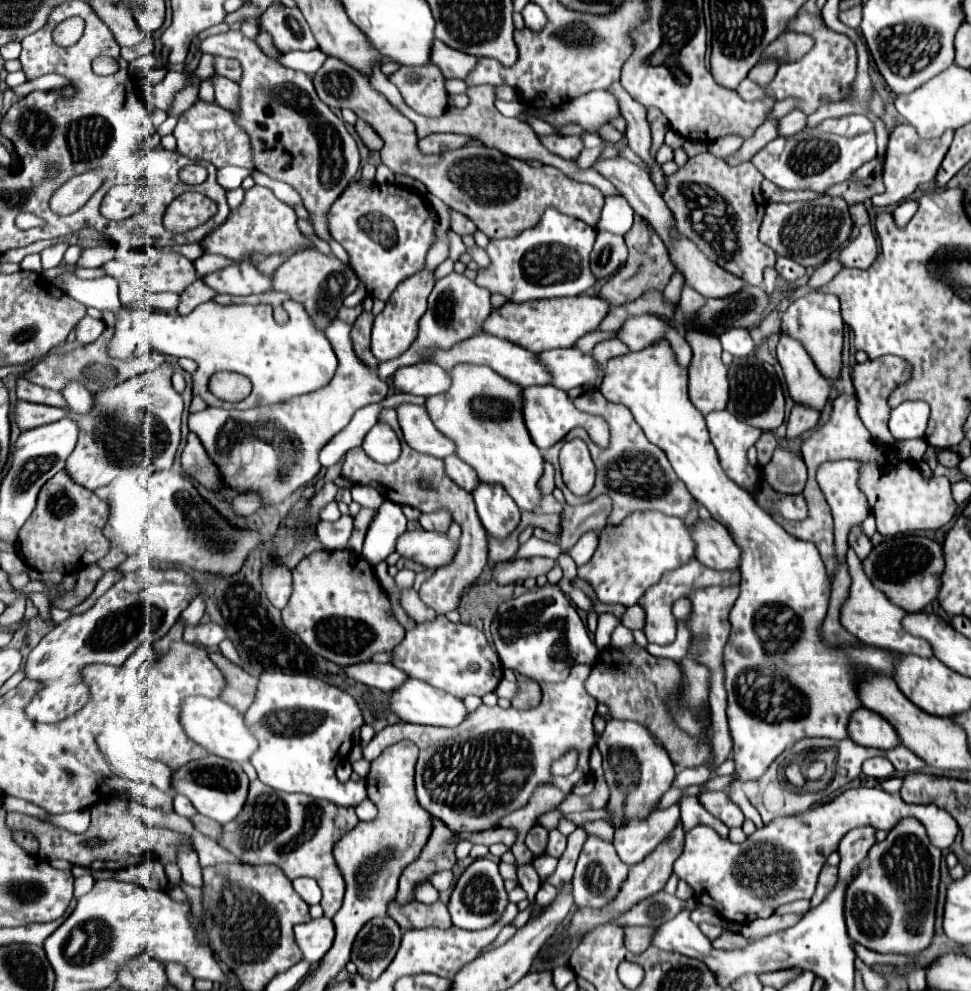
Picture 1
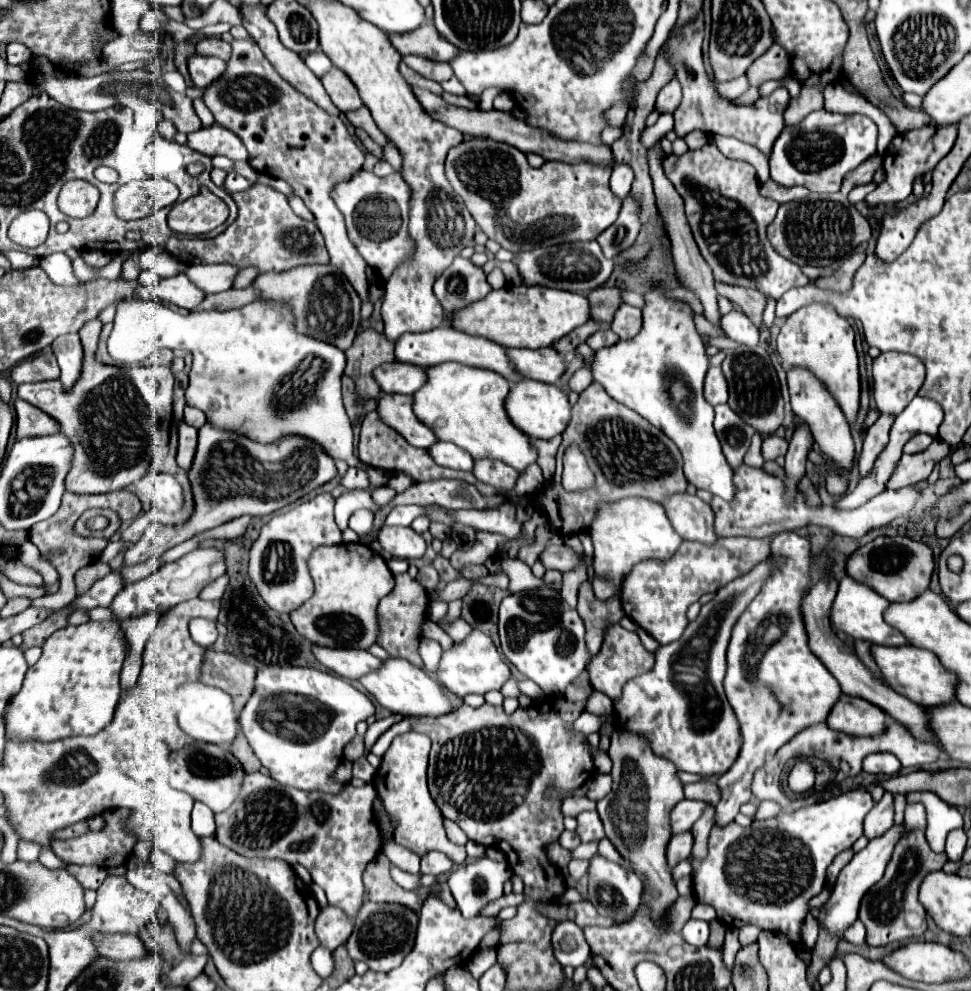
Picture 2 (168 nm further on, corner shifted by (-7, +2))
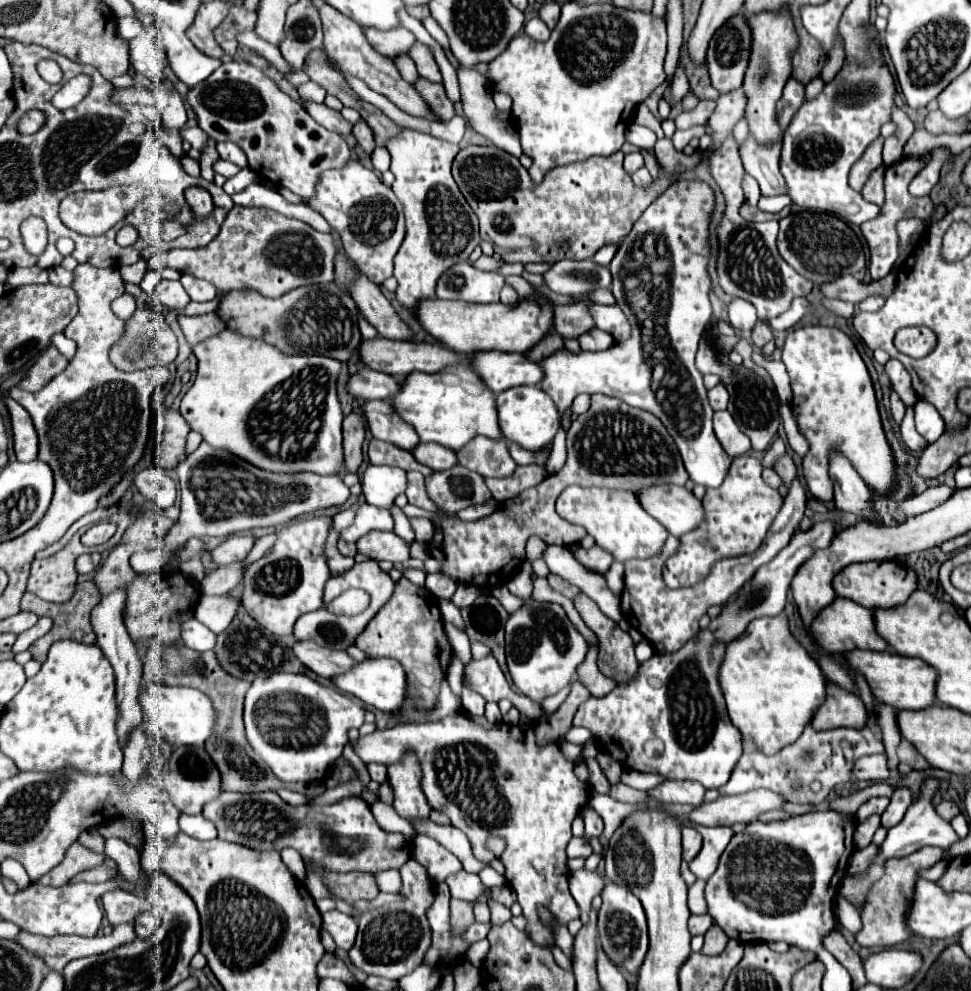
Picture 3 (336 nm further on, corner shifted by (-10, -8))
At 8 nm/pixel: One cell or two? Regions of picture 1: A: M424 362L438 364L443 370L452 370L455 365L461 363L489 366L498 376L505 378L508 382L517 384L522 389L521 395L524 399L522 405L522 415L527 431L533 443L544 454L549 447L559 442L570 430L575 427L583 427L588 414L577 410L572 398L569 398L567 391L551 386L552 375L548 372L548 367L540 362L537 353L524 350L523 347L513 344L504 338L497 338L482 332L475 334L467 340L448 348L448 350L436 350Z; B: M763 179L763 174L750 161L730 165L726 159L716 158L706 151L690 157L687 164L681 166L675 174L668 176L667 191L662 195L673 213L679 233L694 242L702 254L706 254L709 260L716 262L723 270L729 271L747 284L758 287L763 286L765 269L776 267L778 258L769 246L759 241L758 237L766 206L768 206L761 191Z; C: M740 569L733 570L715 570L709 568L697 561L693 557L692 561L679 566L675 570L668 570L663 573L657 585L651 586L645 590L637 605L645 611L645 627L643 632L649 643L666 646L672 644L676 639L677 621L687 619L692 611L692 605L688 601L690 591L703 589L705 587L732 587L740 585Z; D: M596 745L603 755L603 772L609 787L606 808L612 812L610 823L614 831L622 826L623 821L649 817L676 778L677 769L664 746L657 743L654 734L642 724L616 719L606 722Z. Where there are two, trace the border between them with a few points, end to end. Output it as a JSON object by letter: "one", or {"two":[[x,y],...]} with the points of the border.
{"A":{"two":[[550,383],[528,385],[522,389]]},"B":"one","C":{"two":[[687,598],[679,598],[673,603],[671,611],[676,621]]},"D":"one"}

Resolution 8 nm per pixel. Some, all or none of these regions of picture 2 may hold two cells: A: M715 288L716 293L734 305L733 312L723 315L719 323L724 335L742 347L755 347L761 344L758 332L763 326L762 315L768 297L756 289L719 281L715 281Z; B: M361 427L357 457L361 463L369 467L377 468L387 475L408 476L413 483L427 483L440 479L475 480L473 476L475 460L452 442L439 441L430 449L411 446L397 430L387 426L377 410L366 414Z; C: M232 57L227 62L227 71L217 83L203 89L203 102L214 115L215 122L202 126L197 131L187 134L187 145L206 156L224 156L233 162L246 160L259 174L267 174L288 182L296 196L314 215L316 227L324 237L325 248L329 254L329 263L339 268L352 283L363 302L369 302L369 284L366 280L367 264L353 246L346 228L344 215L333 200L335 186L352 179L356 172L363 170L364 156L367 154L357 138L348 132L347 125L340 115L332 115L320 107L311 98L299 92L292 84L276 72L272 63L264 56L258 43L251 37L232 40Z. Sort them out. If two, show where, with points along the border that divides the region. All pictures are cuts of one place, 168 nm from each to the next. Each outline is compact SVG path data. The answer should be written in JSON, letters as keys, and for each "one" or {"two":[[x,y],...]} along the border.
{"A":{"two":[[734,308],[738,308],[760,328]]},"B":{"two":[[428,449],[427,451],[431,457],[440,465],[453,470],[463,470],[472,473]]},"C":{"two":[[215,121],[217,120],[222,123],[236,134],[247,149],[248,160]]}}

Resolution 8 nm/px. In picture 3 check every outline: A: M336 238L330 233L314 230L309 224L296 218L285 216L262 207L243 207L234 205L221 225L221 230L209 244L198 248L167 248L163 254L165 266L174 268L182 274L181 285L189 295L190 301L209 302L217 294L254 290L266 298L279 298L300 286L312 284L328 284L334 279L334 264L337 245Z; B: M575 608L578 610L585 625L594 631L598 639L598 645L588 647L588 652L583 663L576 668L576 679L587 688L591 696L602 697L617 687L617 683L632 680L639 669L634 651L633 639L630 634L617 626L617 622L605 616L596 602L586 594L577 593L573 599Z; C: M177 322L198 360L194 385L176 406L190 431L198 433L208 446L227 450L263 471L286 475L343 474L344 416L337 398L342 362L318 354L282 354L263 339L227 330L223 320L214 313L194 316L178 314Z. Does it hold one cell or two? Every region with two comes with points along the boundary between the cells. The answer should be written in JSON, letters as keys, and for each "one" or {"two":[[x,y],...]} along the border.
{"A":{"two":[[182,275],[186,272],[206,279],[215,288],[217,293]]},"B":{"two":[[597,646],[596,663],[598,669],[616,683]]},"C":{"two":[[225,329],[208,337],[191,347]]}}

